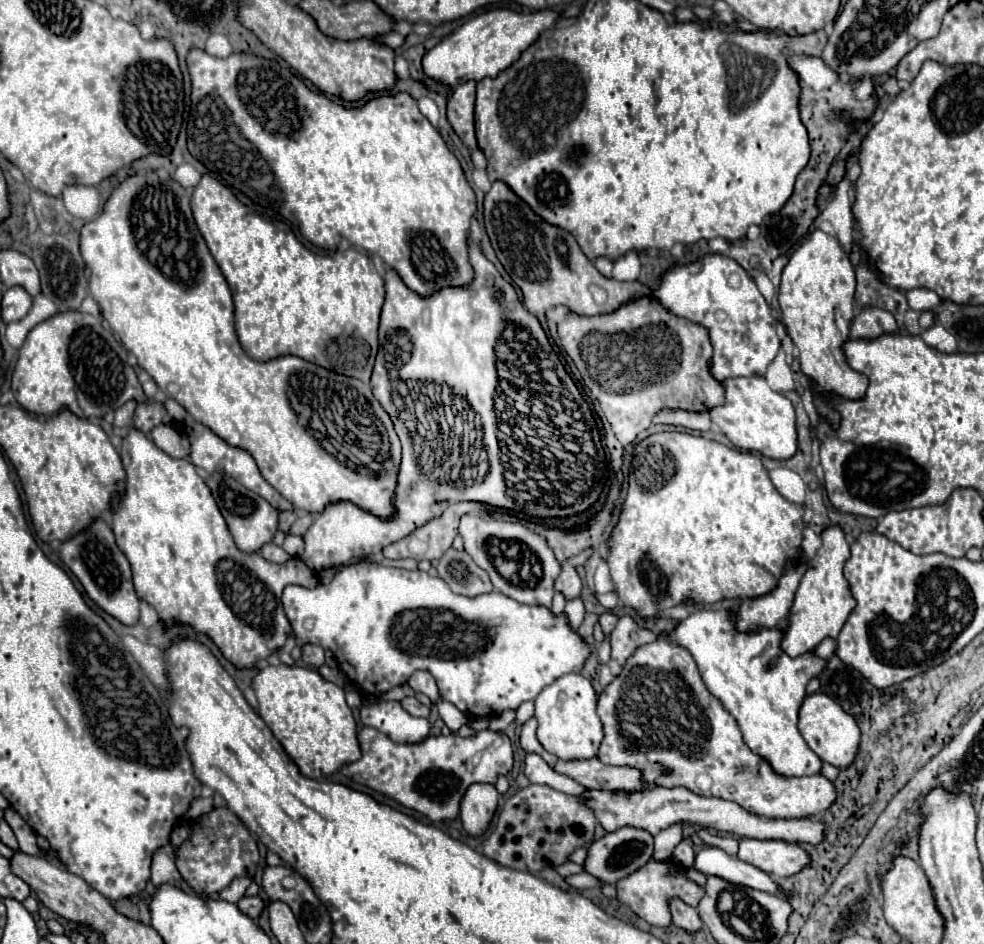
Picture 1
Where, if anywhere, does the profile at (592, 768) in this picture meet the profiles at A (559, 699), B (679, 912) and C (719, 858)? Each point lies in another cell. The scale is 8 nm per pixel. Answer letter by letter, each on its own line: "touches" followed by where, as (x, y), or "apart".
A: touches (576, 759)
B: apart
C: apart

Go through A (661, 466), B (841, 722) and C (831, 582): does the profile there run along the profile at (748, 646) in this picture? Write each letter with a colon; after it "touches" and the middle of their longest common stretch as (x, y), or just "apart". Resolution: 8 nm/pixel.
A: touches (695, 603)
B: touches (801, 733)
C: touches (787, 653)

